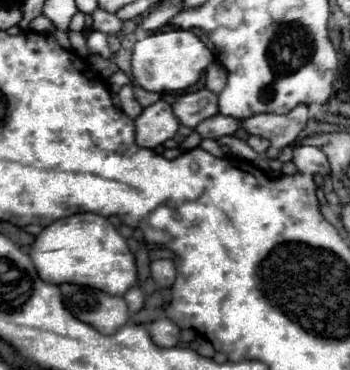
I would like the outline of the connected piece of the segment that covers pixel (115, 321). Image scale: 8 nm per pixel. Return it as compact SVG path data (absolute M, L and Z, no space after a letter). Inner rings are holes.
M72 283L60 285L60 291L66 309L104 335L116 333L116 329L128 321L128 307L122 297L112 297L104 291Z

